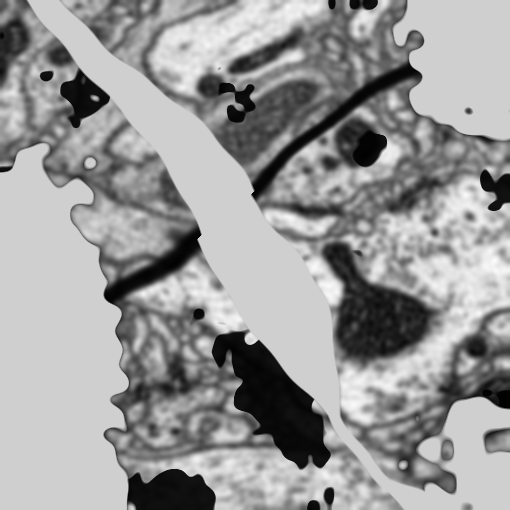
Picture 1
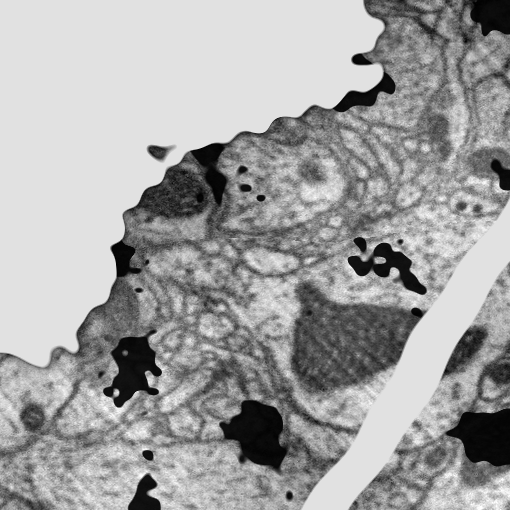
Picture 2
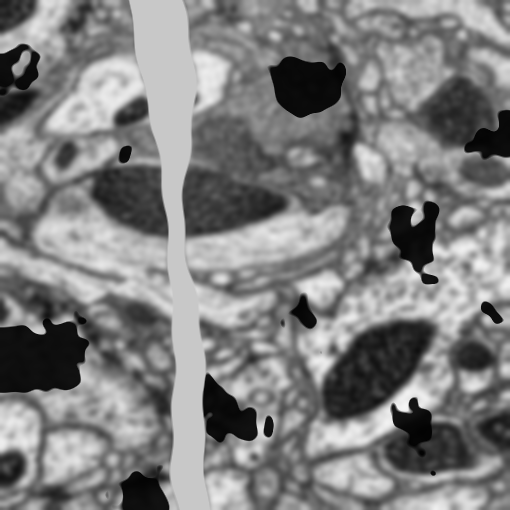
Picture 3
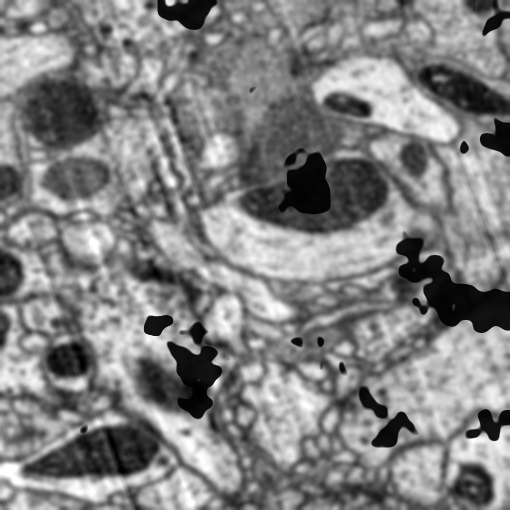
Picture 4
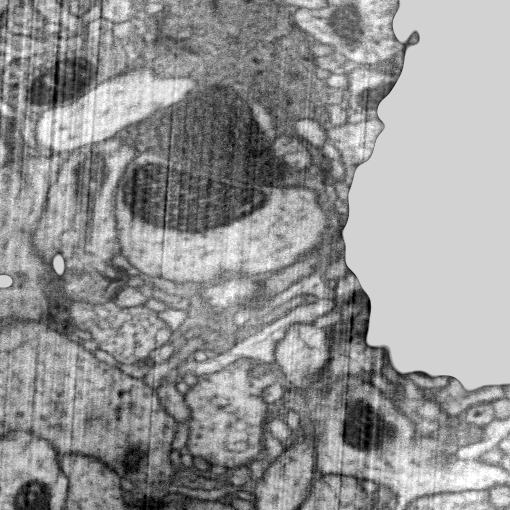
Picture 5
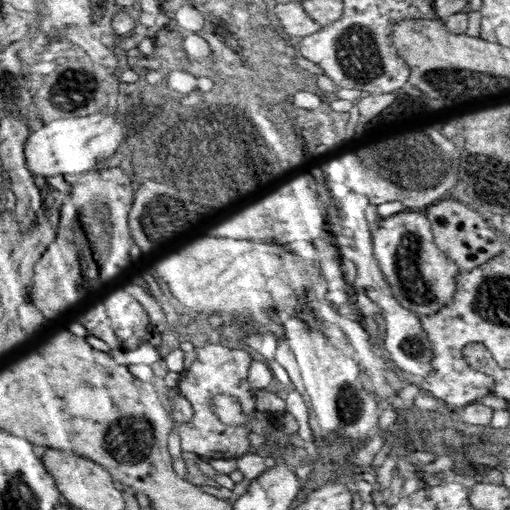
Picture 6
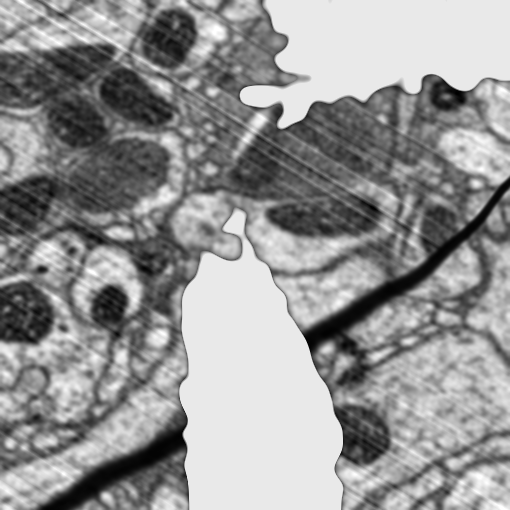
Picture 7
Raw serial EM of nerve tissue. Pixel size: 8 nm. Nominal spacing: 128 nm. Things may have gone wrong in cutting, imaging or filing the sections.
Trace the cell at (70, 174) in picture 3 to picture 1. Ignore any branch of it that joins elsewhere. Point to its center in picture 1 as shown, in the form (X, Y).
(137, 143)

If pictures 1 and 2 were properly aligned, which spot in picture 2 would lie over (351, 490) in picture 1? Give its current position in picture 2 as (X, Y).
(395, 502)

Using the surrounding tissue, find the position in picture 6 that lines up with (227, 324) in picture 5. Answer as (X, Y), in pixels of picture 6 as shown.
(216, 303)

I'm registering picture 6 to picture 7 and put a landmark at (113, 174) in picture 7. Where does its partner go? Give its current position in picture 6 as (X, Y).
(392, 146)

